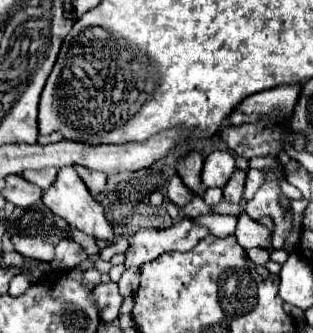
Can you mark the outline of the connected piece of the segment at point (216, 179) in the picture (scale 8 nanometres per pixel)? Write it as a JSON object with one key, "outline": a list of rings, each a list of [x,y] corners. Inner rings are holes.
{"outline":[[[216,150],[212,152],[206,160],[204,160],[204,168],[202,168],[202,184],[206,188],[224,188],[226,182],[230,180],[230,176],[236,170],[236,162],[234,156],[230,152],[222,152]]]}

